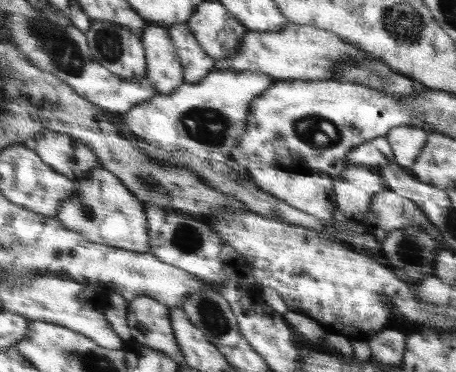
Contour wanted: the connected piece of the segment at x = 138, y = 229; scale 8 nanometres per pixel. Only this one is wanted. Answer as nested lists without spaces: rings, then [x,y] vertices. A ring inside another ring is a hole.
[[[100,168],[92,169],[88,176],[76,181],[77,193],[73,193],[73,197],[69,197],[69,200],[61,205],[60,212],[55,217],[62,222],[62,225],[76,230],[82,237],[94,243],[135,252],[148,252],[150,237],[144,204],[122,184],[118,177]]]

